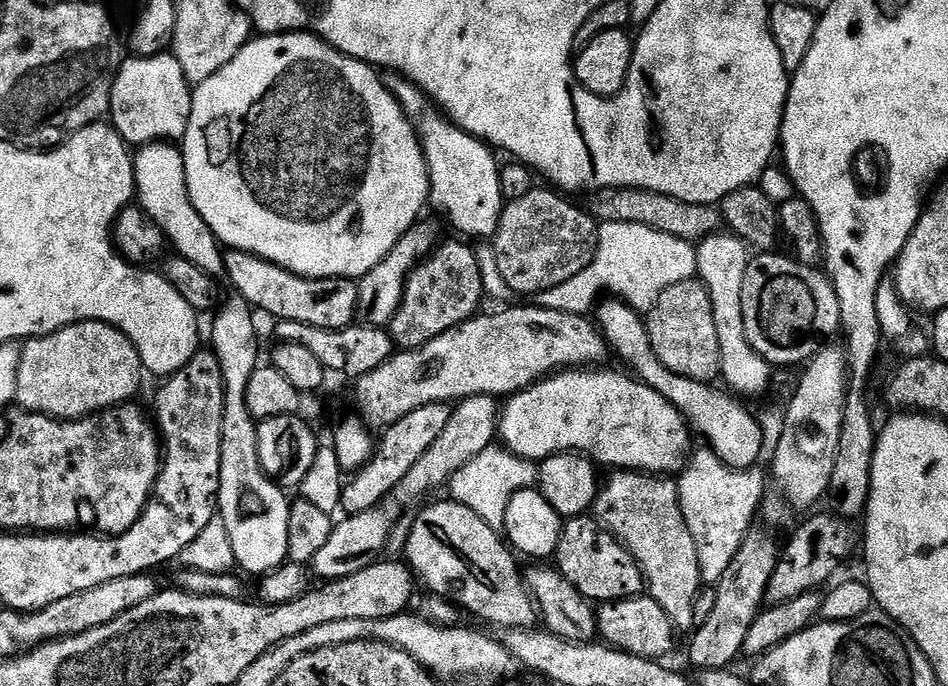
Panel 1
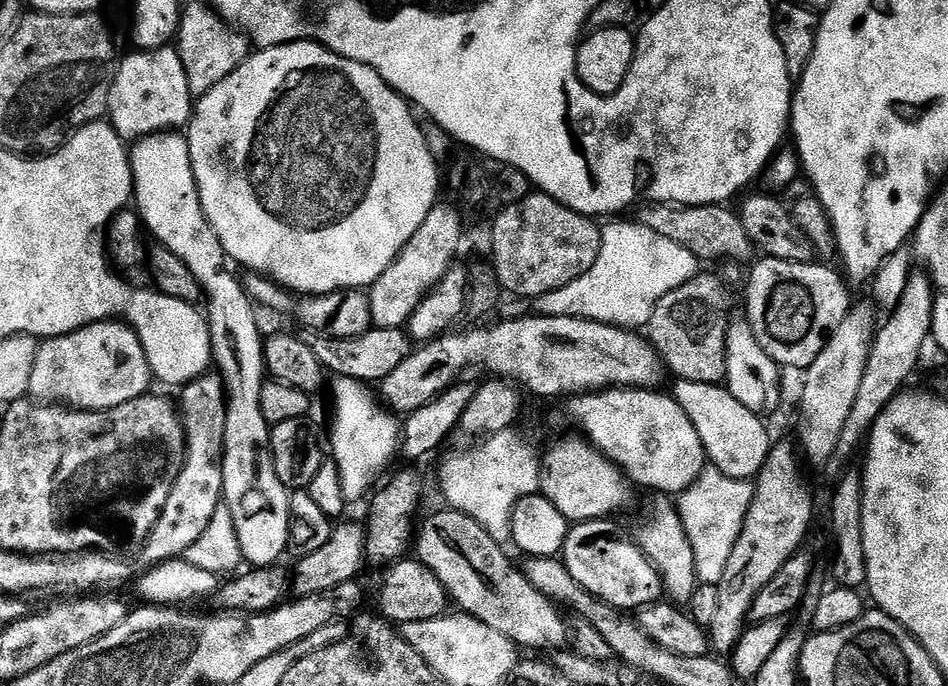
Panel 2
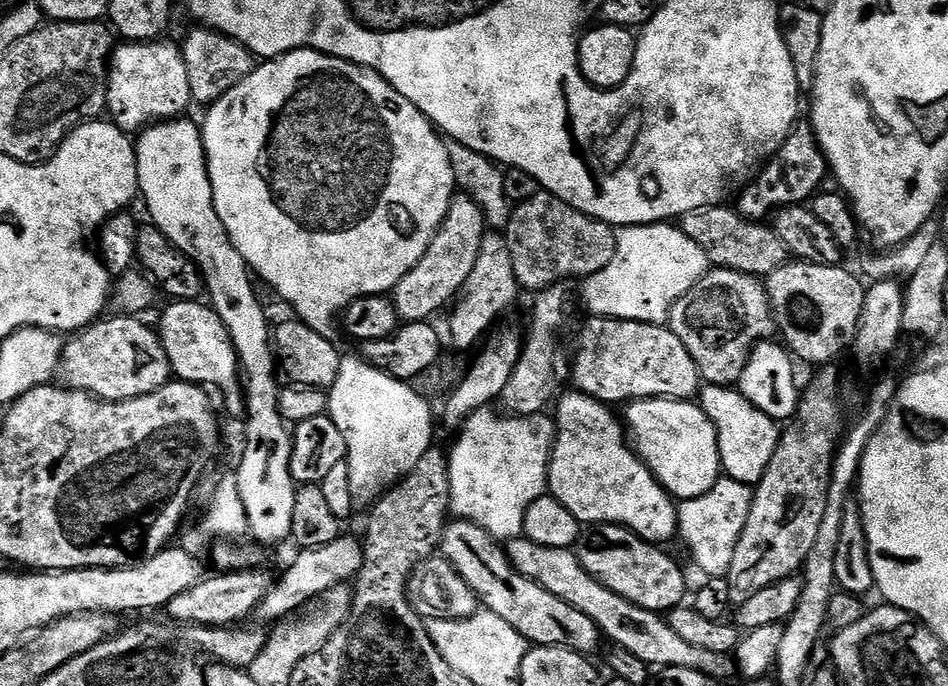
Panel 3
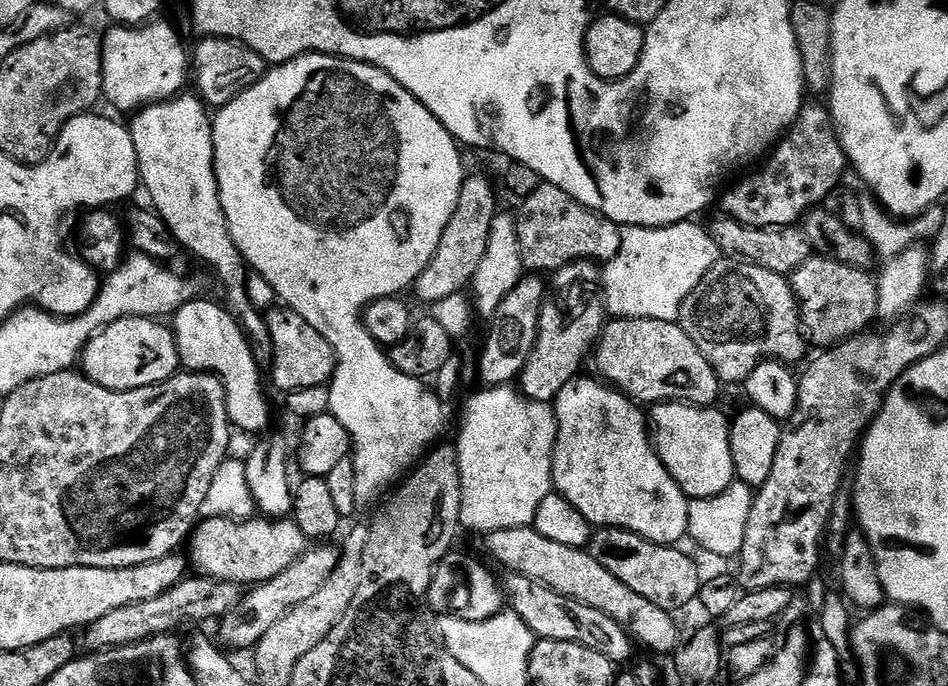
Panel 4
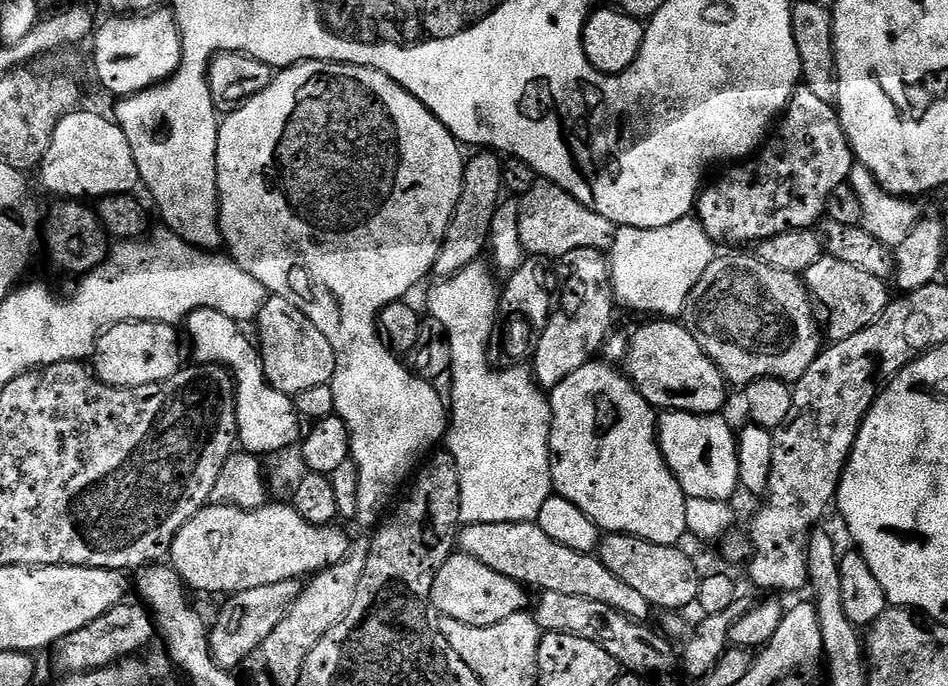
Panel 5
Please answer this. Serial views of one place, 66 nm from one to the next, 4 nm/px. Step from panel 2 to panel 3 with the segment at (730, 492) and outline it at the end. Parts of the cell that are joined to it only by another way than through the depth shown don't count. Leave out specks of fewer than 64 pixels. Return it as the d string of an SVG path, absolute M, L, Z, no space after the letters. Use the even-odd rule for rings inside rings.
M721 477L715 485L696 499L684 500L677 509L677 525L680 538L686 542L693 560L711 579L721 579L727 575L730 562L734 558L734 546L745 528L752 505L753 489L728 477Z

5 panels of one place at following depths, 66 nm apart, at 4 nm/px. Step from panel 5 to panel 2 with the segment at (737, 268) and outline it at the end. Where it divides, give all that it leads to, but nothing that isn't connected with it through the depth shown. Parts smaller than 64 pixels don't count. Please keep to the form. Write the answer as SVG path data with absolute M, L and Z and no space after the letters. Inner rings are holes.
M697 274L656 303L650 336L679 379L720 384L728 374L729 323L728 292L723 282L716 276Z

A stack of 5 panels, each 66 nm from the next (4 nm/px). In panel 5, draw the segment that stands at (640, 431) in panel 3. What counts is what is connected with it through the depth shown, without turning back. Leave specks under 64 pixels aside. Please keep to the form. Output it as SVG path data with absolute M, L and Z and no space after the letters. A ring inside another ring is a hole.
M665 411L658 420L660 449L668 468L682 486L685 497L706 500L731 501L740 488L740 463L738 462L737 433L723 420L723 415L696 416L692 412Z

